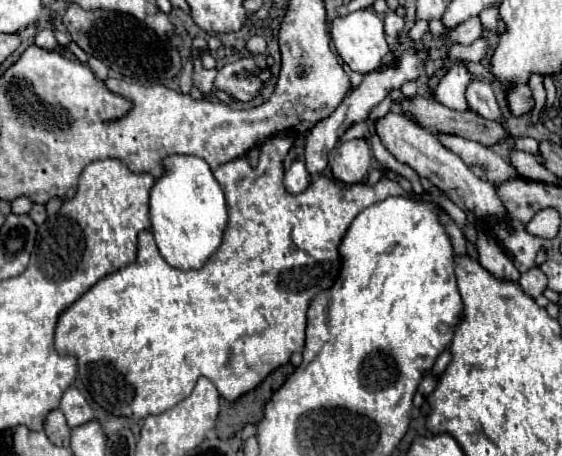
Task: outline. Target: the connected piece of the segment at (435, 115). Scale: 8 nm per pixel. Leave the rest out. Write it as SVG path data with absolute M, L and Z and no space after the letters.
M416 96L412 100L402 100L398 106L404 110L406 116L416 116L416 120L420 122L420 126L426 128L426 130L430 130L430 132L434 132L434 134L458 134L462 138L476 140L476 142L480 142L484 146L494 146L494 144L500 144L500 142L504 142L504 140L510 138L510 130L506 126L502 126L500 122L486 120L486 118L482 118L482 116L470 112L470 110L466 110L466 112L450 110L450 108L446 108L446 106L430 100L430 98Z

